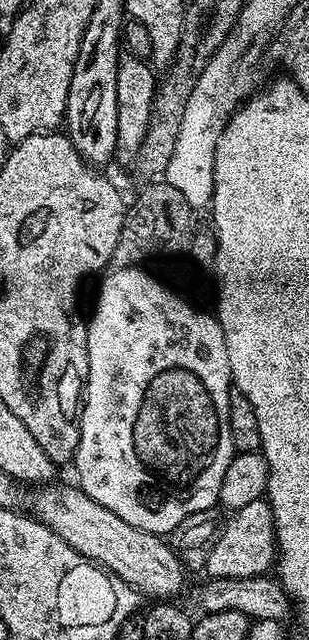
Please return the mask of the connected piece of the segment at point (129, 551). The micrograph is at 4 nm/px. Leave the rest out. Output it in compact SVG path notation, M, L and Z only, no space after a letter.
M43 486L36 491L39 493L35 496L34 515L54 530L73 550L77 550L87 560L94 560L112 576L121 577L144 597L175 598L182 590L185 575L183 561L162 535L129 526L125 518L117 518L113 510L105 510L105 506L93 502L93 498L86 496L78 486L51 487L55 486Z

